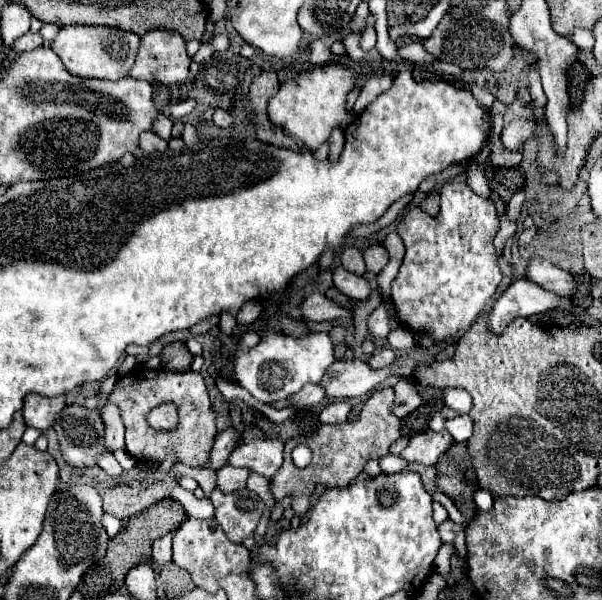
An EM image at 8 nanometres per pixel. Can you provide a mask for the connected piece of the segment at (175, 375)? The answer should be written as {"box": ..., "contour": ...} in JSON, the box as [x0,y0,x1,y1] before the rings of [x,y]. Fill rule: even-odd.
{"box":[108,368,216,466],"contour":[[[136,368],[128,376],[116,382],[108,400],[120,406],[120,414],[126,426],[126,450],[130,454],[138,452],[132,456],[140,460],[164,460],[168,450],[176,448],[176,456],[182,464],[202,466],[208,460],[210,448],[216,438],[216,422],[214,422],[214,412],[210,406],[208,390],[200,374],[194,374],[190,370],[188,372],[166,372],[166,370]],[[164,402],[174,402],[178,406],[179,418],[176,429],[166,434],[154,432],[146,422],[146,414],[150,412],[150,408],[164,404]]]}

